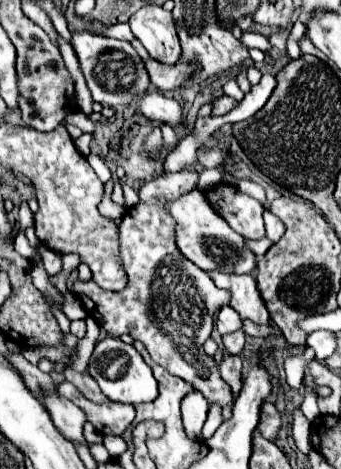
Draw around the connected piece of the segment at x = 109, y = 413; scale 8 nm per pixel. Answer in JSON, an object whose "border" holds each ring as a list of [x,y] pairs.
{"border":[[[64,381],[58,385],[58,393],[72,403],[76,403],[88,417],[88,421],[100,431],[100,433],[122,433],[124,427],[128,427],[134,420],[136,410],[132,405],[120,405],[120,403],[102,403],[96,405],[88,401],[70,381]]]}

